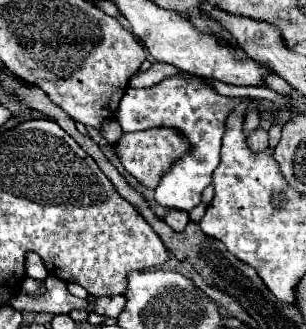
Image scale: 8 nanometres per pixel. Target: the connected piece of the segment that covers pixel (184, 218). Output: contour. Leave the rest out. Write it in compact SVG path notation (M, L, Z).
M166 209L166 217L164 221L174 229L174 231L182 231L188 223L188 211L180 211L180 209Z

